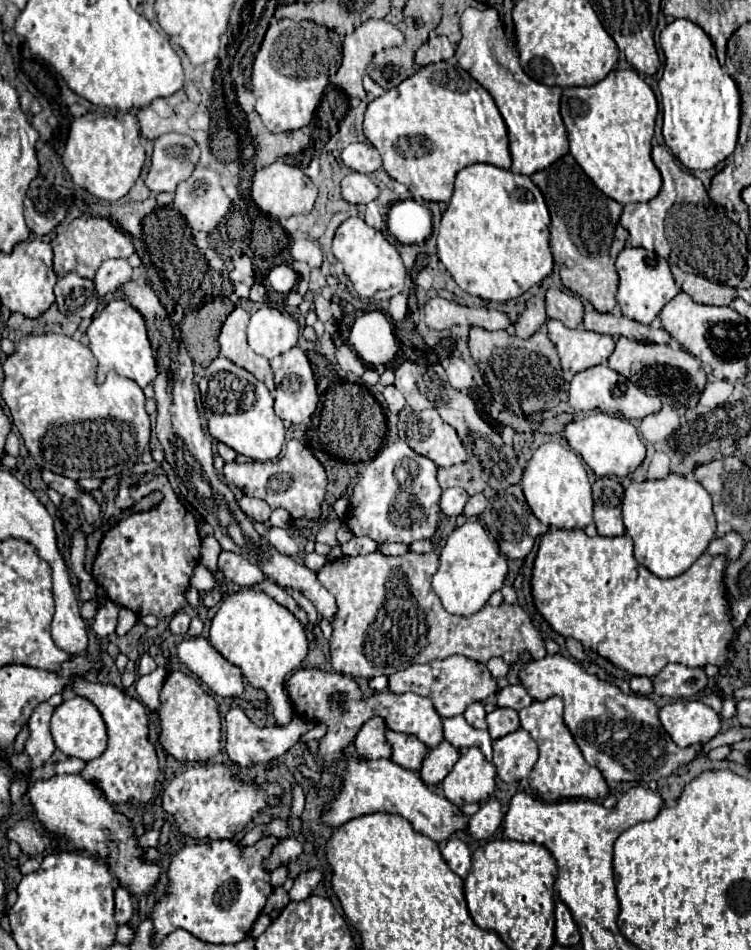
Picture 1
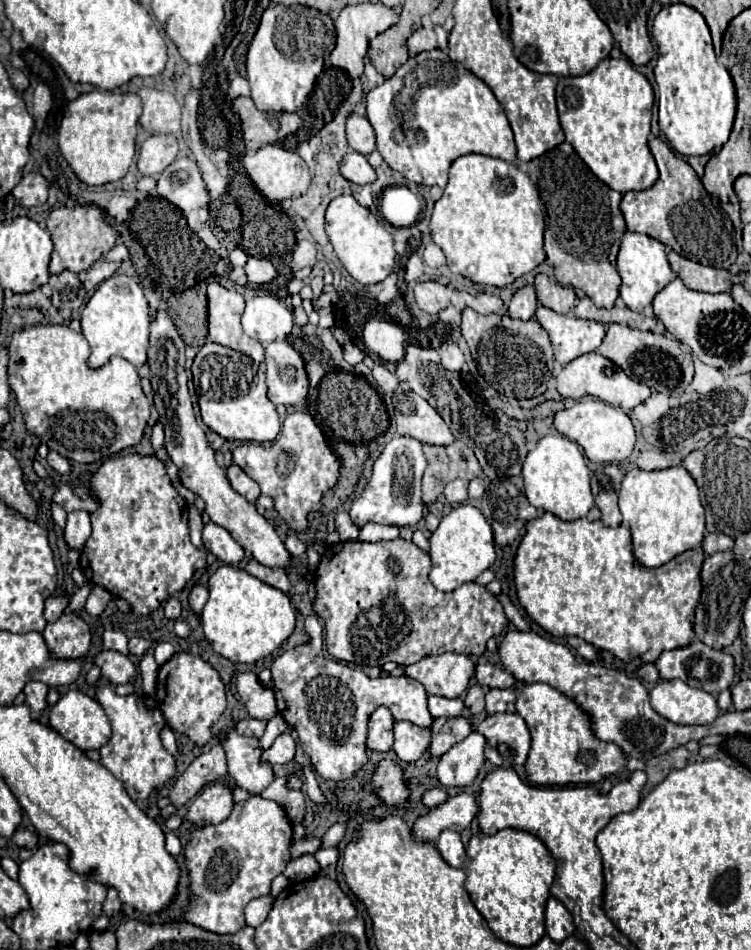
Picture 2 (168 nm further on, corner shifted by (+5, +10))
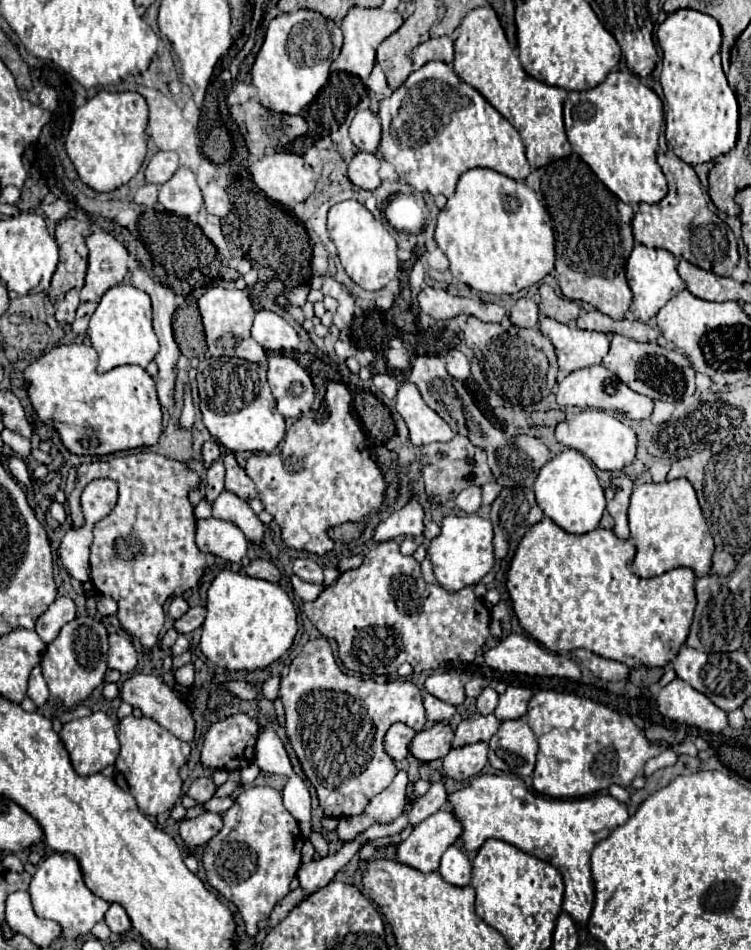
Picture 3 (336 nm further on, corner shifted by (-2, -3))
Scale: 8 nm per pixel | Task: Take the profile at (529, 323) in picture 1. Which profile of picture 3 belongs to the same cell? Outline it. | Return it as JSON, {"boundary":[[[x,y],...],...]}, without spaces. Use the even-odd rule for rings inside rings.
{"boundary":[[[519,298],[511,312],[509,318],[515,326],[519,328],[535,328],[537,326],[537,302],[533,298]]]}

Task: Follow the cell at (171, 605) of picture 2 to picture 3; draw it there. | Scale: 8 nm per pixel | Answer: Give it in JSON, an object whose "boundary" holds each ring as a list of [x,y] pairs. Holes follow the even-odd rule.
{"boundary":[[[175,596],[175,598],[171,600],[171,604],[169,604],[169,616],[171,616],[173,620],[181,618],[187,610],[189,610],[189,606],[187,606],[187,602],[185,602],[181,596]]]}

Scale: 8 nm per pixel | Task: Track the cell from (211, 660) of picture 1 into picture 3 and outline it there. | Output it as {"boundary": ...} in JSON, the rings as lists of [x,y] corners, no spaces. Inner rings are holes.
{"boundary":[[[271,726],[261,728],[261,736],[259,736],[257,748],[255,748],[255,764],[263,772],[285,774],[285,776],[293,774],[289,756],[285,752],[285,746]]]}

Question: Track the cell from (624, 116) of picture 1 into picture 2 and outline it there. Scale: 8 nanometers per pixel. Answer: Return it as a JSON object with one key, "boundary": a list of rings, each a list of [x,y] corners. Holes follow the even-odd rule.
{"boundary":[[[608,57],[588,75],[560,77],[556,103],[566,141],[600,181],[618,193],[644,191],[656,183],[658,167],[648,149],[654,91],[628,59]]]}

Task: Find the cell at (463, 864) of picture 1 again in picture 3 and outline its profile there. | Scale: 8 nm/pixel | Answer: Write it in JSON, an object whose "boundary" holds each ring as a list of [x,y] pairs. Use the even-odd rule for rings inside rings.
{"boundary":[[[449,846],[441,856],[439,874],[451,886],[467,886],[471,882],[471,862],[463,850]]]}

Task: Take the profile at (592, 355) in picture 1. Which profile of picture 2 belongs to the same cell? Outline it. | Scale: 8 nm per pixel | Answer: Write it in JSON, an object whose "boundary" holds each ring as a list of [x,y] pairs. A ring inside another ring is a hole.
{"boundary":[[[542,305],[536,309],[536,319],[550,335],[554,357],[562,365],[568,365],[570,361],[574,361],[576,357],[584,353],[596,351],[606,335],[606,327],[598,321],[586,321],[572,315],[560,315]]]}

